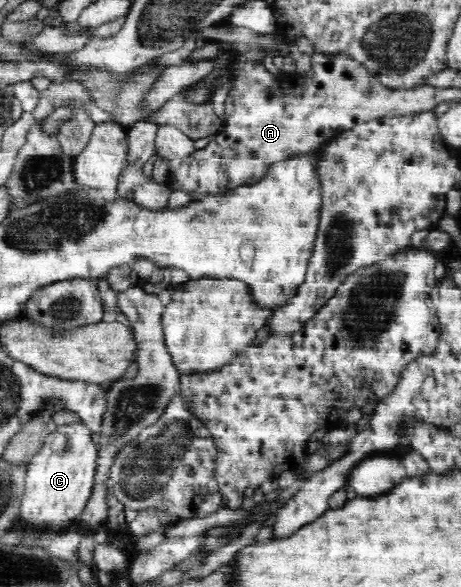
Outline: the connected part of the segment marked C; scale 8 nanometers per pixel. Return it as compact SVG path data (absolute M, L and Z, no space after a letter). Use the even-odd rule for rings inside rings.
M81 420L58 426L31 459L23 479L20 520L34 528L65 528L76 522L92 498L99 474L99 444Z

